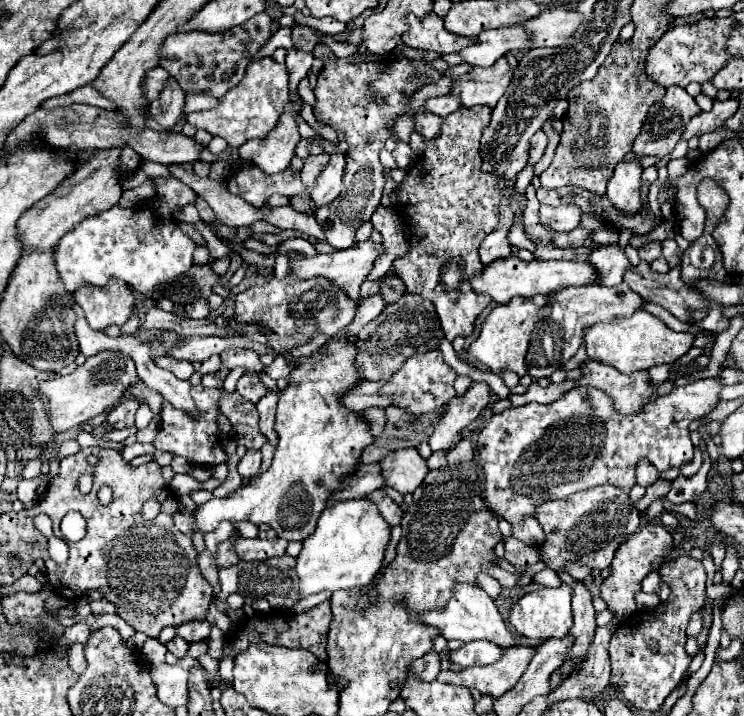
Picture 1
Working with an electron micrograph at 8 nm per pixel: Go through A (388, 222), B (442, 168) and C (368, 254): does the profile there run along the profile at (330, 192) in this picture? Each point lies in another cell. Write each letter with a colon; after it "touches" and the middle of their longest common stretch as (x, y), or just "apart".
A: apart
B: apart
C: apart

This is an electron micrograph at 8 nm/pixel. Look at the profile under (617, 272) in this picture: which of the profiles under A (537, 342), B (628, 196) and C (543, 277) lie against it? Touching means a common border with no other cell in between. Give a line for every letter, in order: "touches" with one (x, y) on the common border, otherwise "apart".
A: touches (610, 286)
B: apart
C: touches (594, 269)

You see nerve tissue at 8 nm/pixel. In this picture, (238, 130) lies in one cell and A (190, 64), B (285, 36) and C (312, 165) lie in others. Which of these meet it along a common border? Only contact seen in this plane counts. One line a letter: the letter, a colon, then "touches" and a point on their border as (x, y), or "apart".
A: touches (238, 83)
B: touches (262, 57)
C: apart

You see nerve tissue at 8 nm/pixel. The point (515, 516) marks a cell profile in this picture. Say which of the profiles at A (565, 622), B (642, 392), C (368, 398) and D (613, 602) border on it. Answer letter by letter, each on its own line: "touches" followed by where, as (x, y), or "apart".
A: apart
B: touches (612, 400)
C: apart
D: apart

